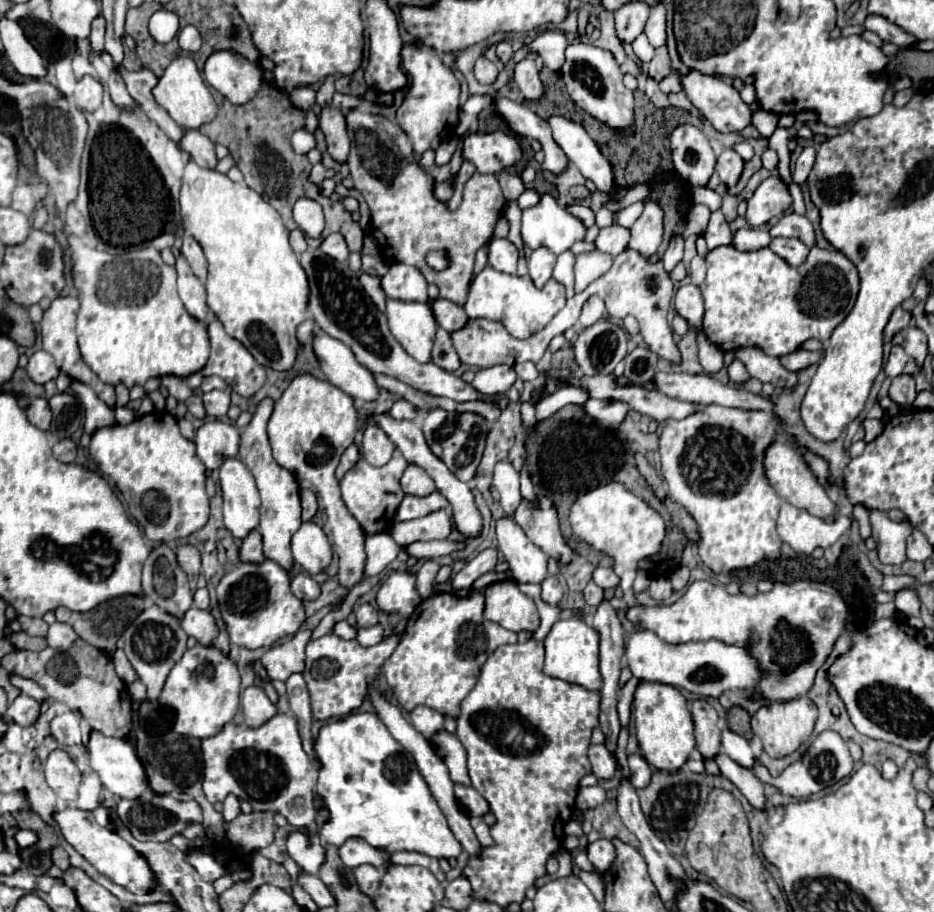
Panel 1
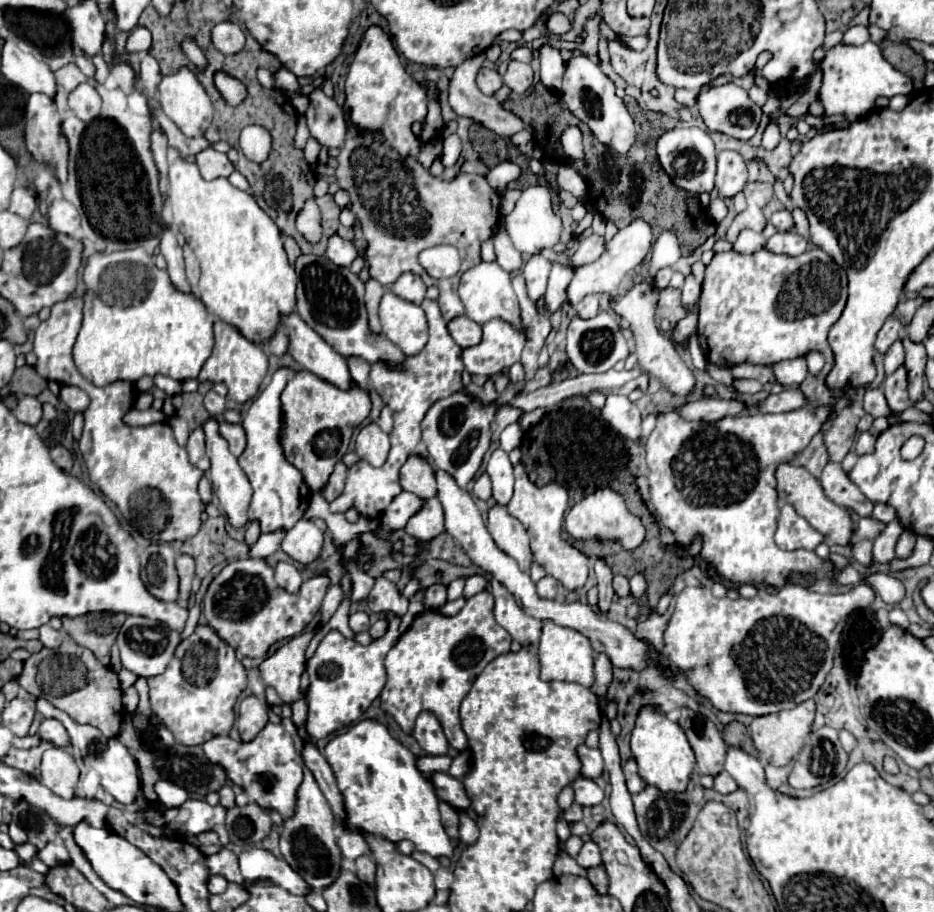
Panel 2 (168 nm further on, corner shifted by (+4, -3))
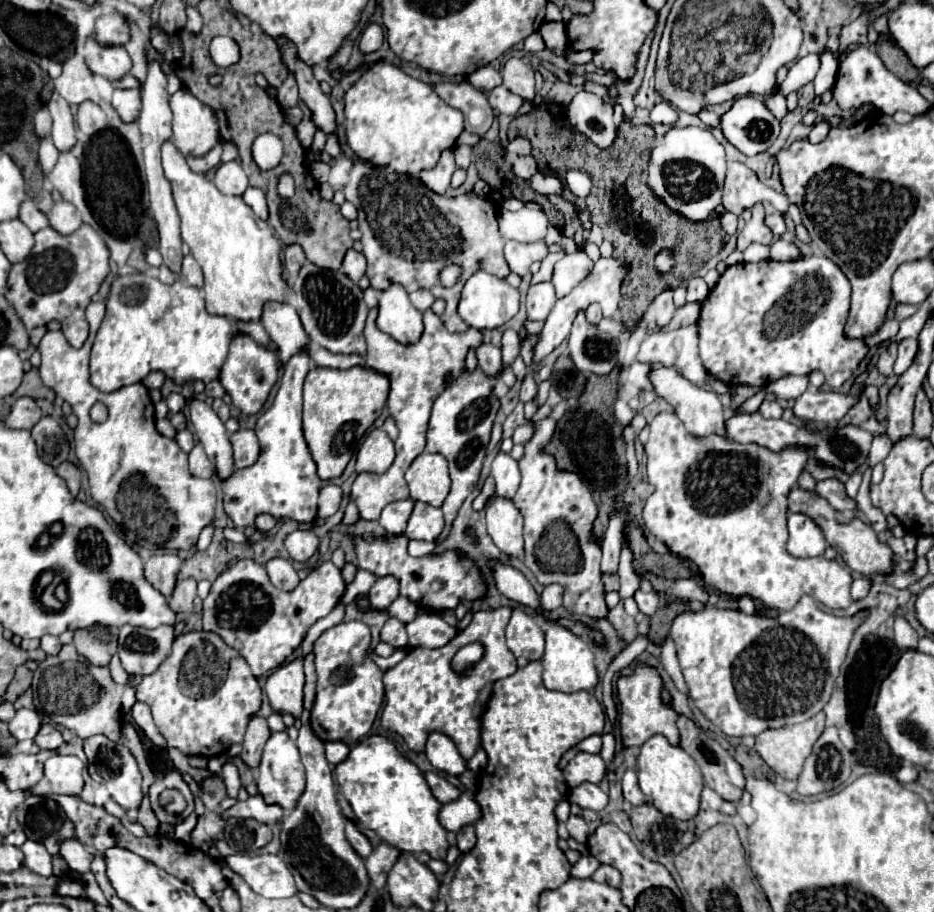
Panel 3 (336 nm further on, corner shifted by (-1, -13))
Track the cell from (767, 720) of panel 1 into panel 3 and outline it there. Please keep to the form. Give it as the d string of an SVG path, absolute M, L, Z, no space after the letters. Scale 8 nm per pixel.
M825 714L777 730L765 730L757 736L755 750L765 764L783 778L797 778L805 758L825 728Z

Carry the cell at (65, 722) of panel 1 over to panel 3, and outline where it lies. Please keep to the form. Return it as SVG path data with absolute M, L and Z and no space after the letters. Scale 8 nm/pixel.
M43 724L39 734L35 736L35 744L41 748L41 750L57 750L59 746L65 744L61 732L57 728L53 728L51 724Z

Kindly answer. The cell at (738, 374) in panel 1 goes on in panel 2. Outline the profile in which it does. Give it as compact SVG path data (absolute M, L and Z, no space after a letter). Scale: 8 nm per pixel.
M734 380L734 386L740 394L756 394L762 390L762 384L756 380Z

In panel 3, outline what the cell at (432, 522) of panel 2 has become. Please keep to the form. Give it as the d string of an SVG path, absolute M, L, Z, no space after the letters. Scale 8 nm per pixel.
M415 502L413 514L409 518L409 526L405 536L411 540L427 540L433 542L443 530L443 512L441 508L429 506L425 502Z

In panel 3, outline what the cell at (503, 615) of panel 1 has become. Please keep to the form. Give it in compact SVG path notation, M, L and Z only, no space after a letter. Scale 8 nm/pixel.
M513 608L505 634L507 646L515 656L523 656L527 660L541 660L545 646L545 632L535 622L533 616L523 612L521 608Z

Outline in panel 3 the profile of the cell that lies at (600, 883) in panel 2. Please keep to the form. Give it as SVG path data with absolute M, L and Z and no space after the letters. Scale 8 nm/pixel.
M605 864L597 868L597 872L591 876L591 880L601 882L601 884L609 884L613 888L621 886L621 874L613 866L605 866Z

